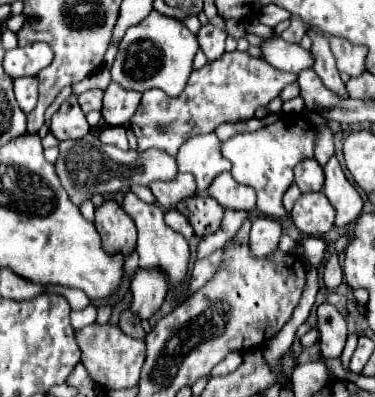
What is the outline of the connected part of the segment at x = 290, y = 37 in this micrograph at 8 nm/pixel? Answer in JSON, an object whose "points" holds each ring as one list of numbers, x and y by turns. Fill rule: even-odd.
{"points":[[292,16,292,24,280,34,282,40,292,42,292,44,300,44,302,36,306,34,306,24,302,24,302,20,298,20,298,16]]}

